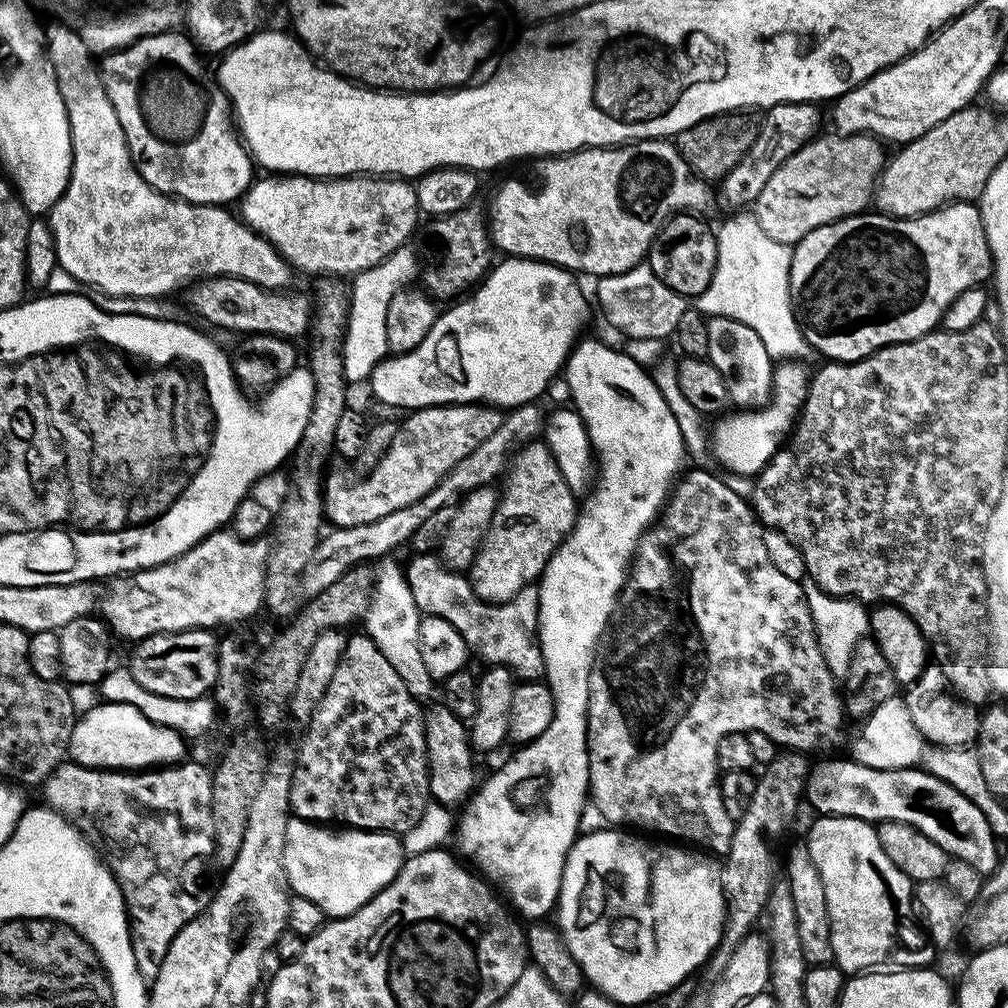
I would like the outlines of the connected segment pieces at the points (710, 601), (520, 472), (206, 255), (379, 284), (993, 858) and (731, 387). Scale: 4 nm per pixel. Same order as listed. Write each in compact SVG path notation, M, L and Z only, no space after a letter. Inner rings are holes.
M687 472L683 473L682 479L673 487L658 523L644 533L618 604L618 615L611 629L612 645L608 648L608 661L604 664L604 680L608 683L608 688L593 687L592 701L588 707L588 787L594 804L596 800L597 810L608 819L605 821L609 825L645 828L648 832L661 832L664 835L661 837L671 838L676 842L687 842L701 849L709 848L704 849L709 853L727 854L732 845L734 816L732 820L724 805L720 784L716 781L720 743L728 736L761 732L784 750L828 754L840 740L840 727L846 721L846 713L842 707L841 689L836 689L837 677L826 666L826 658L816 637L816 627L804 593L804 584L794 578L786 578L786 574L781 574L778 566L770 562L770 553L766 551L764 541L765 529L756 519L751 503L735 493L727 485L726 479L718 478L712 472Z
M544 442L523 445L511 457L503 482L491 528L470 569L472 591L485 604L507 604L522 589L535 585L552 556L571 535L578 515L577 493L567 485L554 454Z
M56 22L60 24L52 24L47 25L46 28L46 47L48 50L48 59L52 62L52 69L54 70L54 74L56 75L56 81L58 82L58 86L60 87L60 93L62 94L62 102L64 103L64 109L66 110L66 118L68 119L68 126L70 128L70 142L72 143L72 169L70 170L70 174L68 175L68 185L66 186L66 190L62 193L62 195L58 198L58 202L54 207L52 207L50 213L50 229L52 234L52 242L53 246L56 250L56 262L57 265L62 269L65 268L66 271L69 272L70 275L73 276L74 279L77 280L80 284L89 284L92 288L97 288L100 292L105 292L108 296L137 296L140 300L152 300L155 296L168 296L171 292L176 292L179 288L187 289L189 285L193 282L199 282L205 278L211 278L213 276L226 276L226 277L234 277L238 279L245 280L246 282L252 282L257 285L257 287L265 289L265 290L280 290L283 289L283 284L287 282L288 275L290 275L290 269L287 264L284 263L284 260L276 253L276 249L272 247L271 244L268 243L267 240L264 240L260 237L257 232L253 232L251 228L248 227L247 224L244 223L243 220L237 218L235 215L232 216L228 213L229 209L224 206L213 206L210 204L187 204L184 201L180 201L175 198L171 198L168 196L163 196L160 193L156 193L153 191L151 187L143 178L141 178L139 172L136 170L135 163L131 156L128 154L128 144L124 141L124 135L122 134L122 126L118 122L118 114L114 114L114 106L110 102L110 98L106 94L106 90L104 89L104 80L100 76L100 64L98 63L97 57L88 49L86 46L86 42L82 42L82 38L76 33L75 28L69 26L64 22Z
M407 243L403 244L379 263L378 266L357 272L349 289L347 329L344 331L344 344L341 352L345 379L349 382L367 381L373 369L388 354L386 336L387 312L391 300L398 292L409 289L412 282L412 268L408 265Z
M832 758L815 765L805 781L805 799L819 815L856 817L875 824L901 821L942 846L949 857L970 862L974 870L990 874L996 869L998 840L988 825L988 818L950 783L917 767L878 771L851 758L828 759Z
M709 317L705 323L705 351L706 359L719 372L723 378L724 386L728 394L729 401L738 408L756 408L761 402L767 401L770 396L770 367L772 357L762 344L761 338L754 330L750 330L744 323L737 320L722 317Z

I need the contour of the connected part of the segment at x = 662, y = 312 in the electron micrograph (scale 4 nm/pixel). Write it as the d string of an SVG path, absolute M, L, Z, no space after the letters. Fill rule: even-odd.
M646 262L636 264L620 275L603 276L597 284L598 302L607 322L640 342L657 342L668 335L671 337L679 329L682 314L690 308L687 297L678 295L655 279Z

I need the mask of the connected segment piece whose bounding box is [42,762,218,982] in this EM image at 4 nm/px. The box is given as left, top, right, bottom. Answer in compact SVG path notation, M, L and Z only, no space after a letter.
M65 762L50 779L44 782L42 791L48 799L48 804L53 813L59 814L64 819L76 825L85 836L91 838L102 849L103 859L106 861L112 873L116 876L116 881L120 883L120 889L124 895L124 905L128 911L128 929L132 939L132 949L134 950L134 962L138 966L138 974L146 982L158 978L158 970L162 966L162 958L166 958L166 950L170 950L170 942L189 922L200 915L208 907L208 901L214 895L213 885L208 885L208 871L214 865L216 854L216 805L218 803L218 789L213 773L208 772L200 764L188 764L189 762L177 762L171 766L156 766L151 770L105 770L103 768L88 768L84 764L75 762Z

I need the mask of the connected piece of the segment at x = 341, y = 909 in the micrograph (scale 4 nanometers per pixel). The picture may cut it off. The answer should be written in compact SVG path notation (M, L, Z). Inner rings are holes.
M299 818L288 822L285 866L291 891L310 898L310 902L322 906L324 913L332 918L357 912L399 874L405 859L401 837L391 832L366 832L347 826L337 830Z

